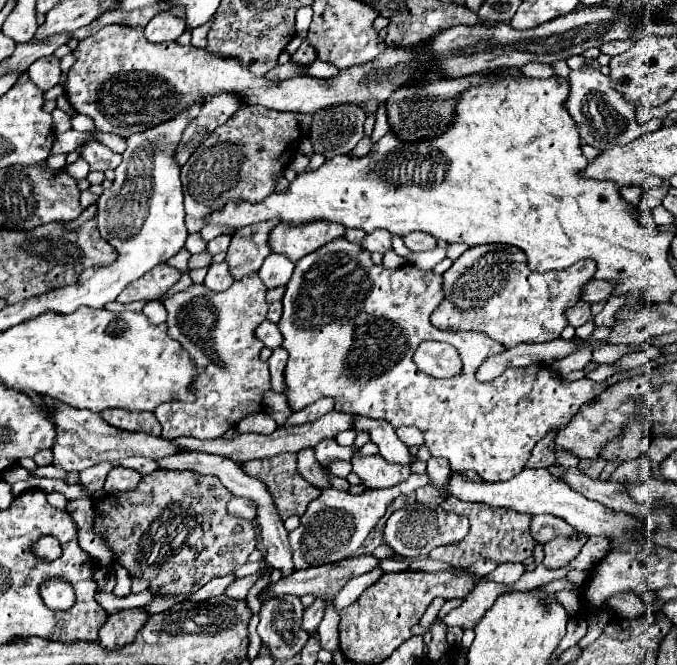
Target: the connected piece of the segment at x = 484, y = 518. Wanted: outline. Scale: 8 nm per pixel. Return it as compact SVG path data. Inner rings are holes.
M447 497L441 505L445 511L465 515L471 523L469 537L455 545L443 545L429 553L429 559L445 561L453 567L469 567L479 559L491 559L495 563L505 561L525 561L533 555L533 547L537 541L531 537L531 519L533 515L519 513L505 507L491 507L485 503L471 503L471 501L459 501L457 497Z

